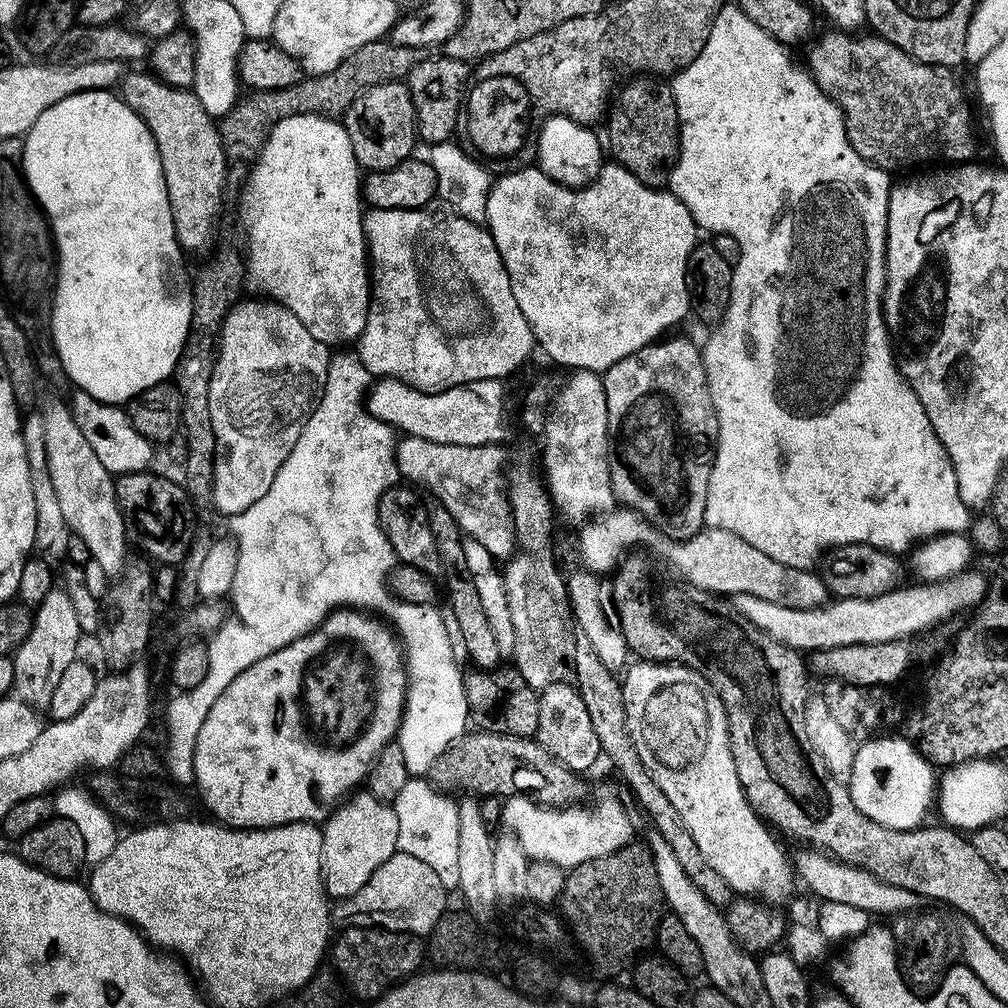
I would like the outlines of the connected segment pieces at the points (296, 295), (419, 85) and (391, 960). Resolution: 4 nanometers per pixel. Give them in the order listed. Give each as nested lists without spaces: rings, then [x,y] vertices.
[[[294,114],[272,127],[268,141],[251,165],[240,220],[248,235],[246,247],[247,279],[261,288],[269,301],[281,304],[318,342],[329,346],[348,346],[364,332],[370,303],[370,265],[368,245],[364,243],[362,211],[362,169],[354,158],[350,134],[343,123],[330,116]]]
[[[449,56],[425,58],[408,71],[406,83],[408,93],[414,102],[416,111],[416,131],[425,145],[443,144],[453,139],[462,116],[462,101],[466,96],[466,81],[470,76],[470,68],[465,61],[451,60]]]
[[[345,927],[340,937],[335,937],[330,948],[330,960],[339,979],[346,985],[347,991],[361,996],[365,1002],[371,1002],[383,996],[390,988],[395,988],[413,974],[421,971],[420,963],[426,960],[426,944],[419,936],[410,936],[407,932],[392,932],[389,928],[353,928]]]

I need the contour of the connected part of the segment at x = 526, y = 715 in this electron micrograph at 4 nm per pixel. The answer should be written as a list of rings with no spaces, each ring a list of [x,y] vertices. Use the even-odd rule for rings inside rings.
[[[514,666],[493,670],[472,668],[464,675],[464,693],[473,723],[479,729],[520,737],[533,737],[538,726],[537,689],[529,686]]]

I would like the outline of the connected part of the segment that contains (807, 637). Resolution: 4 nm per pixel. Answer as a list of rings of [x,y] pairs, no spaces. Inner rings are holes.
[[[965,570],[947,578],[936,578],[933,584],[909,583],[878,598],[836,598],[820,608],[778,606],[778,602],[766,602],[766,598],[754,598],[754,594],[738,594],[734,597],[734,603],[749,624],[770,634],[770,638],[801,654],[811,654],[834,646],[907,640],[915,637],[915,632],[924,632],[967,608],[975,609],[983,601],[990,580],[982,573],[972,571]]]

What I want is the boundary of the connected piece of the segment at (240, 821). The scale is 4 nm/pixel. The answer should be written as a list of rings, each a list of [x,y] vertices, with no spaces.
[[[347,606],[329,612],[328,617],[317,628],[290,642],[286,647],[270,653],[266,658],[254,662],[254,666],[242,670],[242,674],[238,674],[238,678],[234,678],[234,682],[230,682],[230,686],[222,690],[218,702],[210,706],[210,714],[206,714],[206,722],[202,722],[202,730],[198,730],[194,746],[192,780],[200,791],[205,806],[217,816],[213,817],[221,825],[251,830],[276,828],[279,824],[324,822],[341,805],[342,798],[359,789],[367,781],[369,772],[383,748],[397,739],[408,692],[408,673],[405,671],[405,654],[401,641],[391,627],[383,628],[372,616],[375,615]]]

